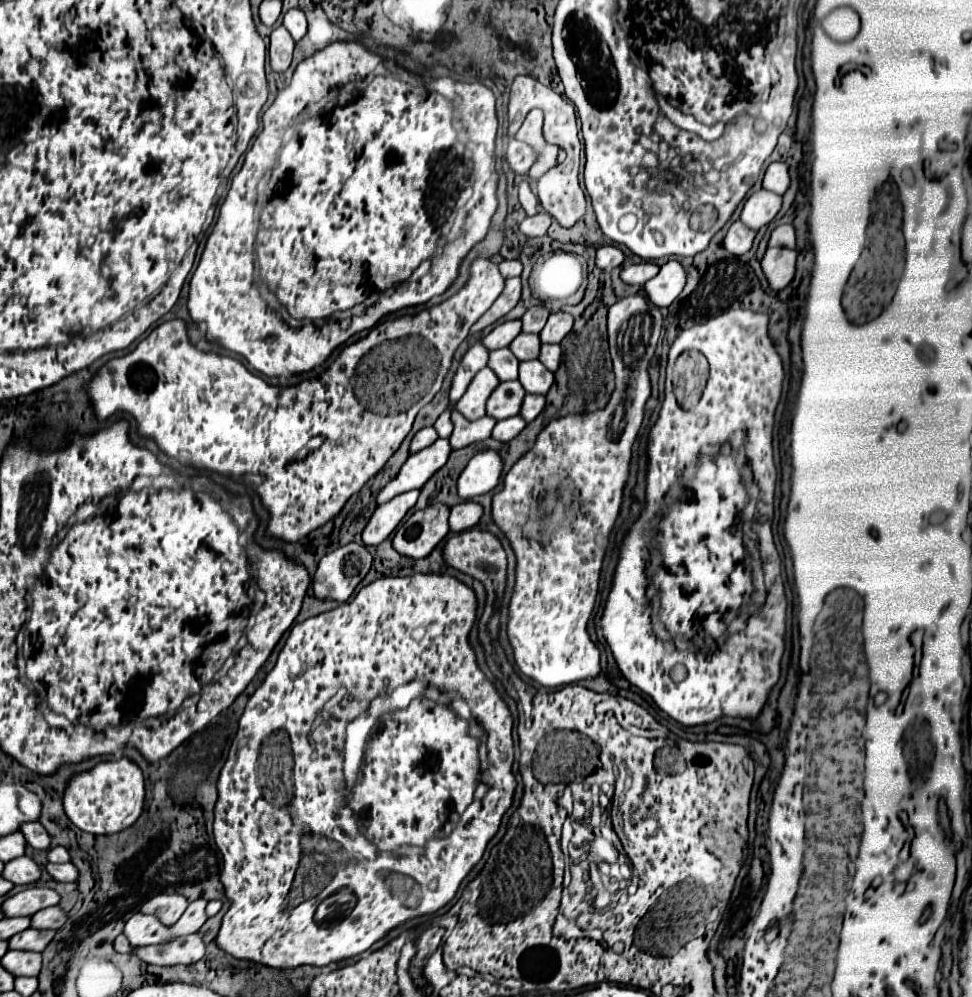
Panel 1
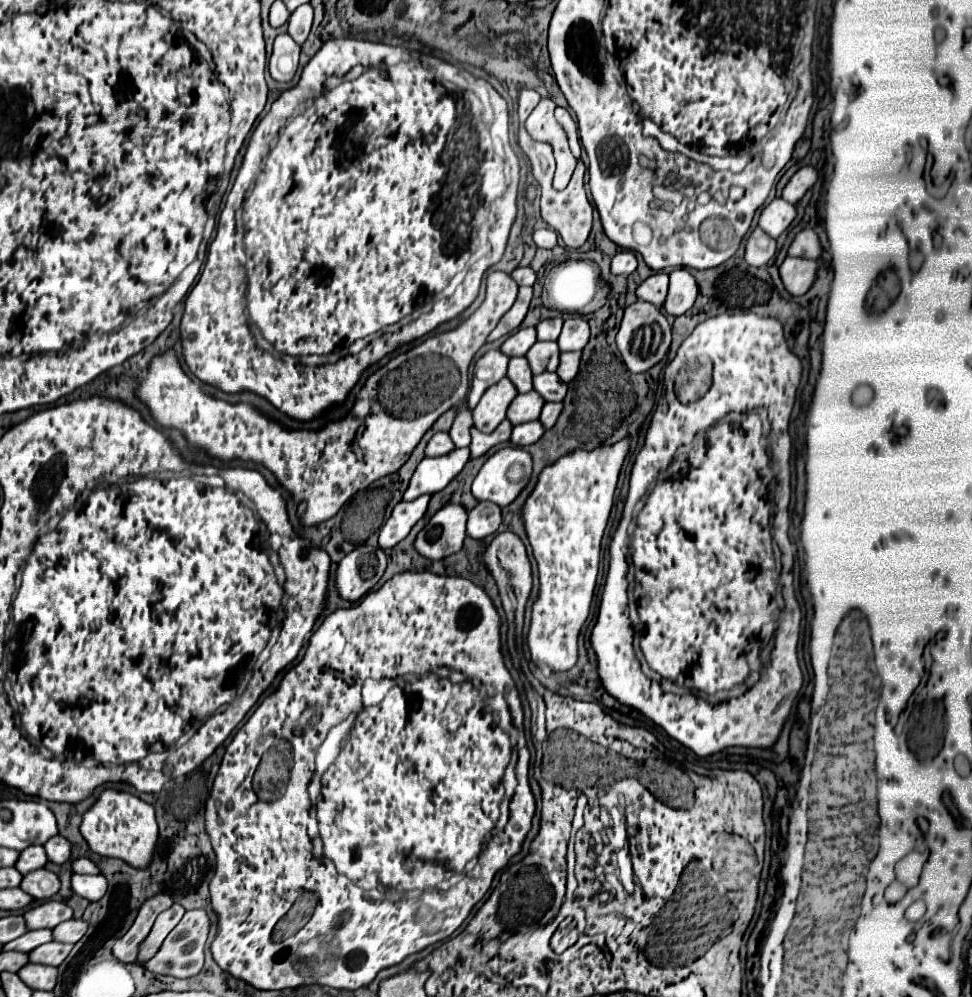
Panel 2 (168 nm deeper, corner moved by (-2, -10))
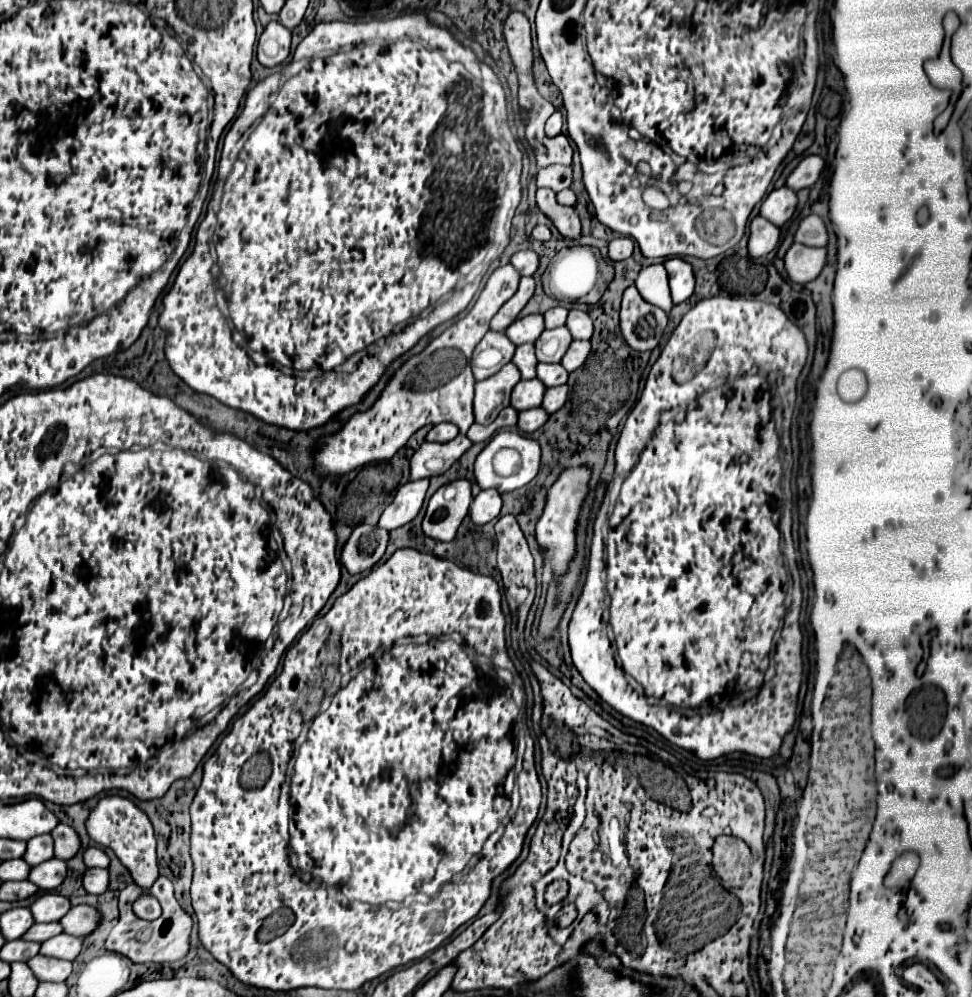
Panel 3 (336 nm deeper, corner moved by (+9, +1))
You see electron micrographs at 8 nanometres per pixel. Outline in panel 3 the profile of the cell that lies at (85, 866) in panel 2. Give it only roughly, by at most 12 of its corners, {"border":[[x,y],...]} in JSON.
{"border":[[101,849],[83,851],[87,867],[109,867],[109,857]]}

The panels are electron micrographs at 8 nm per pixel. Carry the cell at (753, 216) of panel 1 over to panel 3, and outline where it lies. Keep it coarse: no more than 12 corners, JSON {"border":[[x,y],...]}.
{"border":[[773,189],[759,215],[781,227],[797,207],[795,191]]}

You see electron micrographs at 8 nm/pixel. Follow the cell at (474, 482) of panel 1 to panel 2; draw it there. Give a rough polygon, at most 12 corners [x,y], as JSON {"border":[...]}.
{"border":[[518,446],[500,448],[472,484],[476,500],[502,508],[526,486],[506,480],[508,466],[522,462],[532,472],[530,454]]}

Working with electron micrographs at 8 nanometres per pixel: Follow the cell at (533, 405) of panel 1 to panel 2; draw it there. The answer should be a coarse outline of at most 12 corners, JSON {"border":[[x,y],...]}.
{"border":[[546,402],[540,414],[544,428],[552,428],[562,412],[562,402]]}

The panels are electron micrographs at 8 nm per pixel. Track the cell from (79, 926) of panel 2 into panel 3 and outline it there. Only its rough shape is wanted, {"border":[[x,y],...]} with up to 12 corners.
{"border":[[89,905],[71,907],[59,923],[83,937],[97,927],[99,913]]}

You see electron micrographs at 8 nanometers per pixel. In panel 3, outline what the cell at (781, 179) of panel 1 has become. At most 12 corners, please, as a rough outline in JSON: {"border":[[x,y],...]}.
{"border":[[807,155],[787,177],[785,185],[793,191],[811,187],[825,161]]}

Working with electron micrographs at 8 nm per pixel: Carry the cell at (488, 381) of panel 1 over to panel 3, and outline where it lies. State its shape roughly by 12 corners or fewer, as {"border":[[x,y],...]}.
{"border":[[513,363],[475,383],[475,423],[491,423],[509,405],[521,375]]}

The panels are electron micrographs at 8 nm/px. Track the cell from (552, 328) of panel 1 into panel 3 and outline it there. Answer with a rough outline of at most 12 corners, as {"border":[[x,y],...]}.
{"border":[[571,309],[565,327],[571,337],[591,337],[593,323],[585,311]]}

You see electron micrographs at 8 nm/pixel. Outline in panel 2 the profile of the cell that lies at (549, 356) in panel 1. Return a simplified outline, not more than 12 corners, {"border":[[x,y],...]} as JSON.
{"border":[[564,352],[556,374],[572,382],[580,370],[582,352]]}

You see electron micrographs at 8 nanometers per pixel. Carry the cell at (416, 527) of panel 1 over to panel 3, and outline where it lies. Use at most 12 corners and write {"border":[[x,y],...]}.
{"border":[[453,481],[455,497],[439,489],[427,505],[423,533],[453,541],[471,503],[469,481]]}

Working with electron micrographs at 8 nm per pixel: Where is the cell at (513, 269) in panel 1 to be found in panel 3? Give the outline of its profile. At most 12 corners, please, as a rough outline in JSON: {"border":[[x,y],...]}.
{"border":[[533,249],[519,251],[511,257],[521,275],[533,275],[539,257]]}

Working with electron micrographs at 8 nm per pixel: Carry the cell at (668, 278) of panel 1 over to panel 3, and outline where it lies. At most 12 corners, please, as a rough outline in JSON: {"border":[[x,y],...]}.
{"border":[[681,257],[667,259],[673,303],[693,295],[695,277]]}

